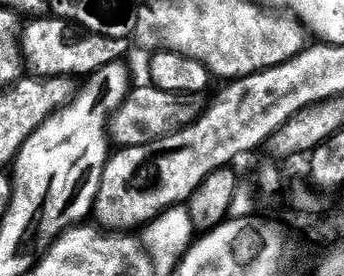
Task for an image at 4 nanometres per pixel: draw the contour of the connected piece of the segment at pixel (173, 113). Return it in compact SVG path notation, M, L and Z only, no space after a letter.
M153 85L145 86L135 86L110 116L108 135L115 148L148 145L152 141L190 127L202 116L204 110L202 95L177 95Z

